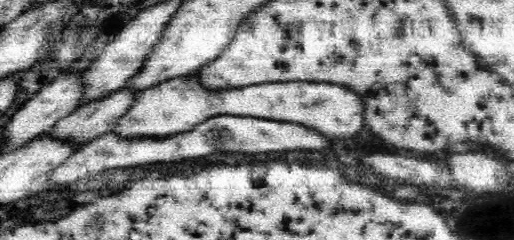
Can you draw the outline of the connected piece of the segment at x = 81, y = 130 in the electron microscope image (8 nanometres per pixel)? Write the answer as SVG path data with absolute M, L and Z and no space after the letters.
M123 88L99 100L79 105L71 114L58 120L48 131L48 136L83 147L97 136L109 132L129 110L136 96L137 92Z

